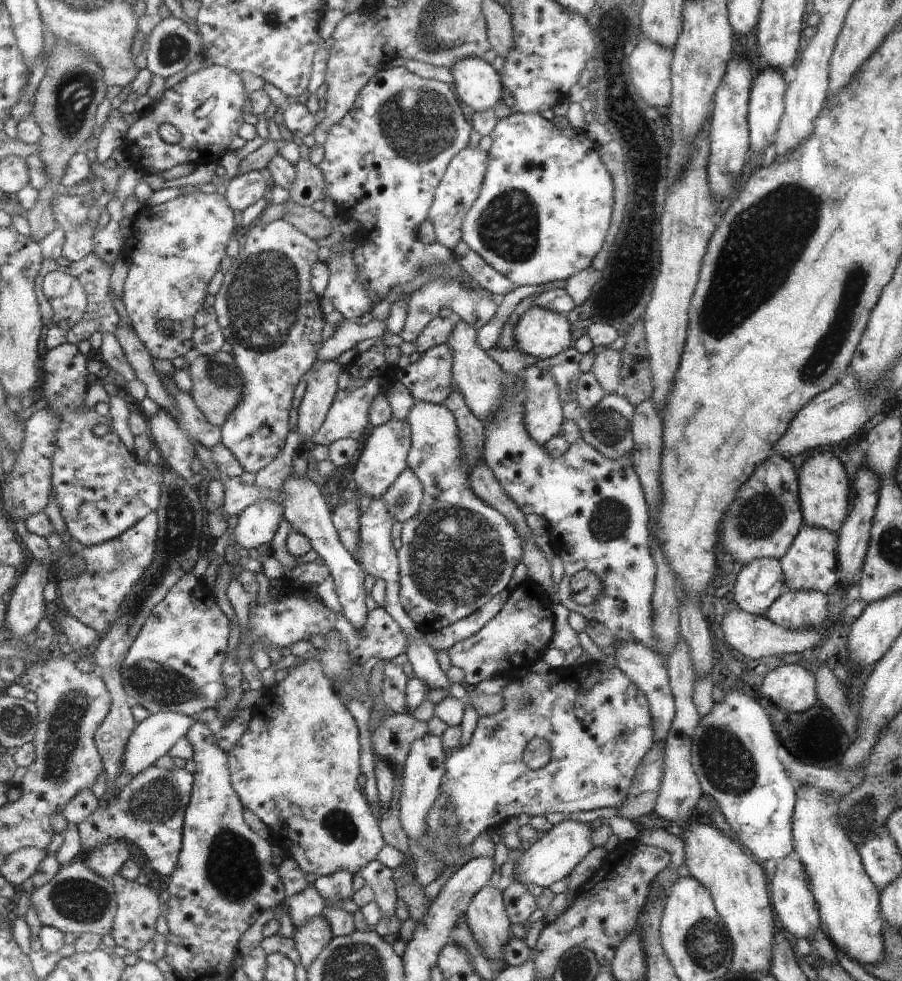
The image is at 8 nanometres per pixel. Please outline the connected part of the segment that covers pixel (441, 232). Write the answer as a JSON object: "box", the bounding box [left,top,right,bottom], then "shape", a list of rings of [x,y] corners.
{"box":[430,147,490,250],"shape":[[[477,147],[464,148],[450,164],[448,172],[438,187],[434,206],[430,210],[430,221],[434,226],[436,245],[441,245],[456,250],[463,240],[463,226],[468,210],[476,204],[482,196],[482,188],[486,184],[488,176],[488,164],[490,164],[490,151]]]}

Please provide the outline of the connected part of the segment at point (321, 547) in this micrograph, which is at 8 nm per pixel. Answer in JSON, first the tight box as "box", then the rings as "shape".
{"box":[284,472,372,630],"shape":[[[295,472],[288,478],[284,491],[285,516],[292,524],[293,530],[305,534],[310,538],[312,547],[324,558],[330,566],[337,584],[338,594],[344,604],[344,614],[348,620],[358,628],[364,630],[368,622],[368,614],[372,608],[368,602],[368,590],[366,590],[366,578],[368,572],[365,566],[353,555],[340,536],[338,527],[333,519],[333,511],[328,506],[326,496],[322,494],[321,485],[313,482],[308,476],[299,477]]]}

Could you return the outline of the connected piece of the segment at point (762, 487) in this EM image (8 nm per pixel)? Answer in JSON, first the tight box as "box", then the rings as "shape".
{"box":[722,454,803,565],"shape":[[[772,454],[758,464],[758,472],[746,480],[742,492],[738,492],[738,500],[730,504],[730,512],[726,512],[726,520],[722,520],[722,544],[726,552],[743,565],[764,557],[780,560],[803,522],[797,473],[789,459]]]}

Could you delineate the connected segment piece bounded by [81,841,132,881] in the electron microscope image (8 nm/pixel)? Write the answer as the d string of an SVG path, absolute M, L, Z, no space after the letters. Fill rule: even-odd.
M115 841L81 857L90 870L112 881L121 874L126 862L132 858L132 852L128 842Z

